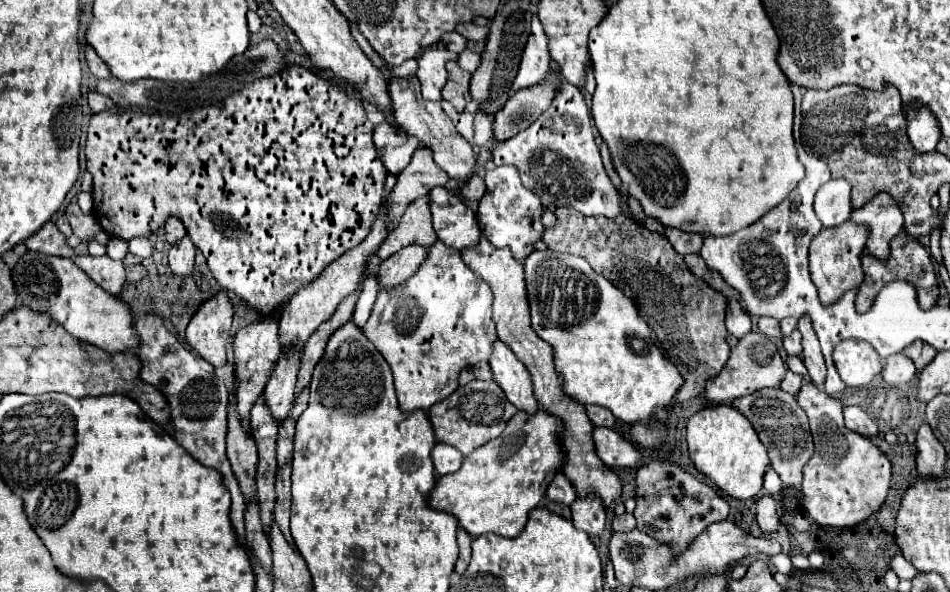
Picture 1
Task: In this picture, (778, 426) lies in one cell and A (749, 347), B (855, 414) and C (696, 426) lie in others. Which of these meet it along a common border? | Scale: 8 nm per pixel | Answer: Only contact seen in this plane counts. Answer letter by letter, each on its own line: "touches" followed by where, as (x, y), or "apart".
A: touches (754, 392)
B: apart
C: touches (755, 430)

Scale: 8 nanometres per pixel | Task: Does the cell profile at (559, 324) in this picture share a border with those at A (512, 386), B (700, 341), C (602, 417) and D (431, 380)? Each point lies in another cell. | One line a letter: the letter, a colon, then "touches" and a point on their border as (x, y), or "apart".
A: apart
B: touches (637, 310)
C: touches (605, 408)
D: apart

